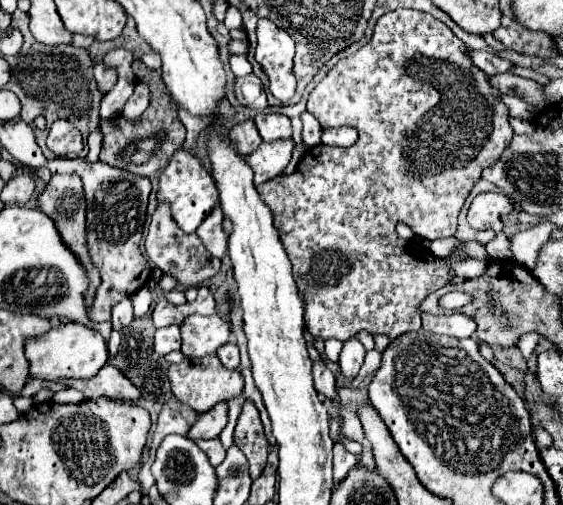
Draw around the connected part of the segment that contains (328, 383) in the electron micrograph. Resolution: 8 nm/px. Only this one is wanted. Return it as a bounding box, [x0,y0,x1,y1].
[312,361,336,399]

